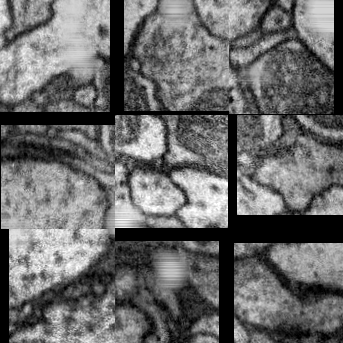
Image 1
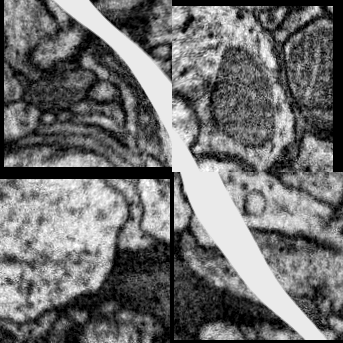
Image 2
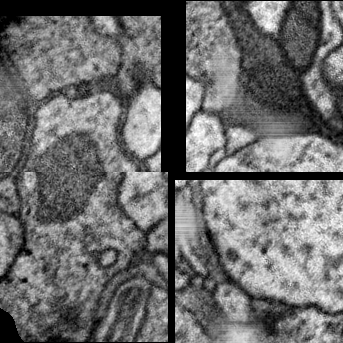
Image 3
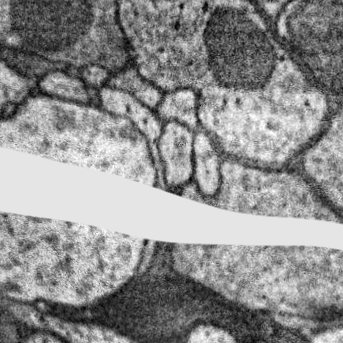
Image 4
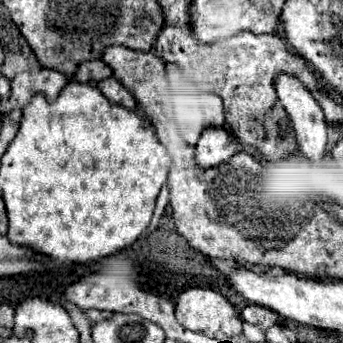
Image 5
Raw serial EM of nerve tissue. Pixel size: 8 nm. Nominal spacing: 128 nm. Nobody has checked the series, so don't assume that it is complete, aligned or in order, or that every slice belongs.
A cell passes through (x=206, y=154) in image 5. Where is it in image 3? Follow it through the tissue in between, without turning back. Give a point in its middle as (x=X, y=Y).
(x=151, y=111)

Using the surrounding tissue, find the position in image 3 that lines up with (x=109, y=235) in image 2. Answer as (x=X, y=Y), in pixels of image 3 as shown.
(x=252, y=162)

